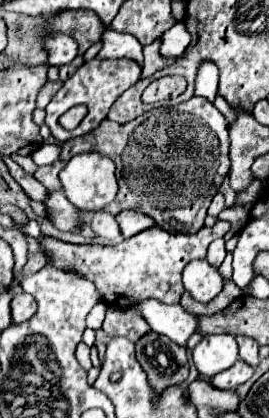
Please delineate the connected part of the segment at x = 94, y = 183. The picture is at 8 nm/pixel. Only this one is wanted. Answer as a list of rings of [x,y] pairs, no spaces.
[[[81,153],[77,157],[73,157],[65,169],[59,173],[61,183],[63,183],[63,191],[65,197],[77,207],[81,209],[81,213],[87,211],[101,211],[105,205],[109,205],[119,187],[117,187],[117,179],[115,179],[115,163],[101,153]]]

